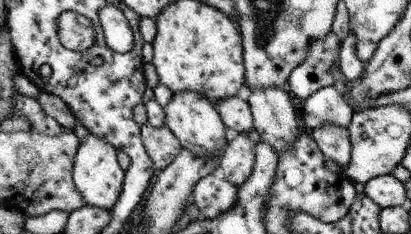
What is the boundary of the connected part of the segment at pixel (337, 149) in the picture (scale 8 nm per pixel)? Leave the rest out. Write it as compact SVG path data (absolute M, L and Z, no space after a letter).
M324 124L314 132L316 144L326 159L332 159L344 170L351 157L351 142L347 128L338 128L334 124Z

